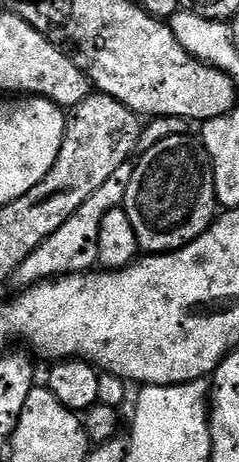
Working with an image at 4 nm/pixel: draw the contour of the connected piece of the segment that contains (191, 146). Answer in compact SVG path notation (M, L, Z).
M170 135L140 155L126 183L124 202L138 246L151 255L179 251L204 234L216 218L220 204L214 188L214 168L199 140L186 135Z

